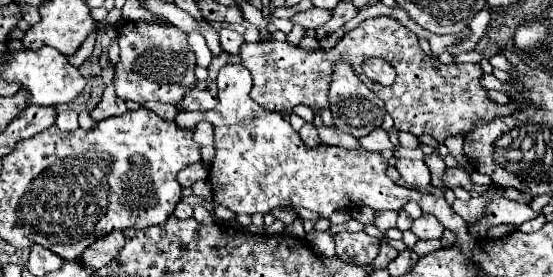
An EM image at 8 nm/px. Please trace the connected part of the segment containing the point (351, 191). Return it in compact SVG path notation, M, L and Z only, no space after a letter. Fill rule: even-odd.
M228 64L224 68L220 68L218 72L218 106L210 112L178 112L176 116L176 124L180 128L194 128L200 120L208 120L214 126L214 146L216 146L216 156L212 160L210 166L210 182L212 182L212 190L214 190L214 204L224 206L228 210L232 210L234 214L266 214L272 208L278 206L290 206L290 208L308 208L312 212L316 212L320 218L330 218L330 214L334 210L340 208L362 208L362 206L370 206L374 210L402 210L402 206L406 202L416 202L424 214L432 214L440 220L440 224L446 230L452 230L456 234L456 242L454 246L464 252L464 256L472 256L472 248L474 248L474 238L468 234L468 228L464 224L464 218L460 218L444 200L442 194L424 194L420 190L412 190L412 188L404 188L398 186L396 182L392 182L386 176L386 166L388 166L388 158L394 156L392 150L380 150L380 152L368 152L368 150L346 150L340 146L316 146L316 148L308 148L298 132L290 126L290 120L286 114L278 114L278 112L268 112L264 108L260 108L248 94L250 94L250 82L252 76L244 66L238 64Z

